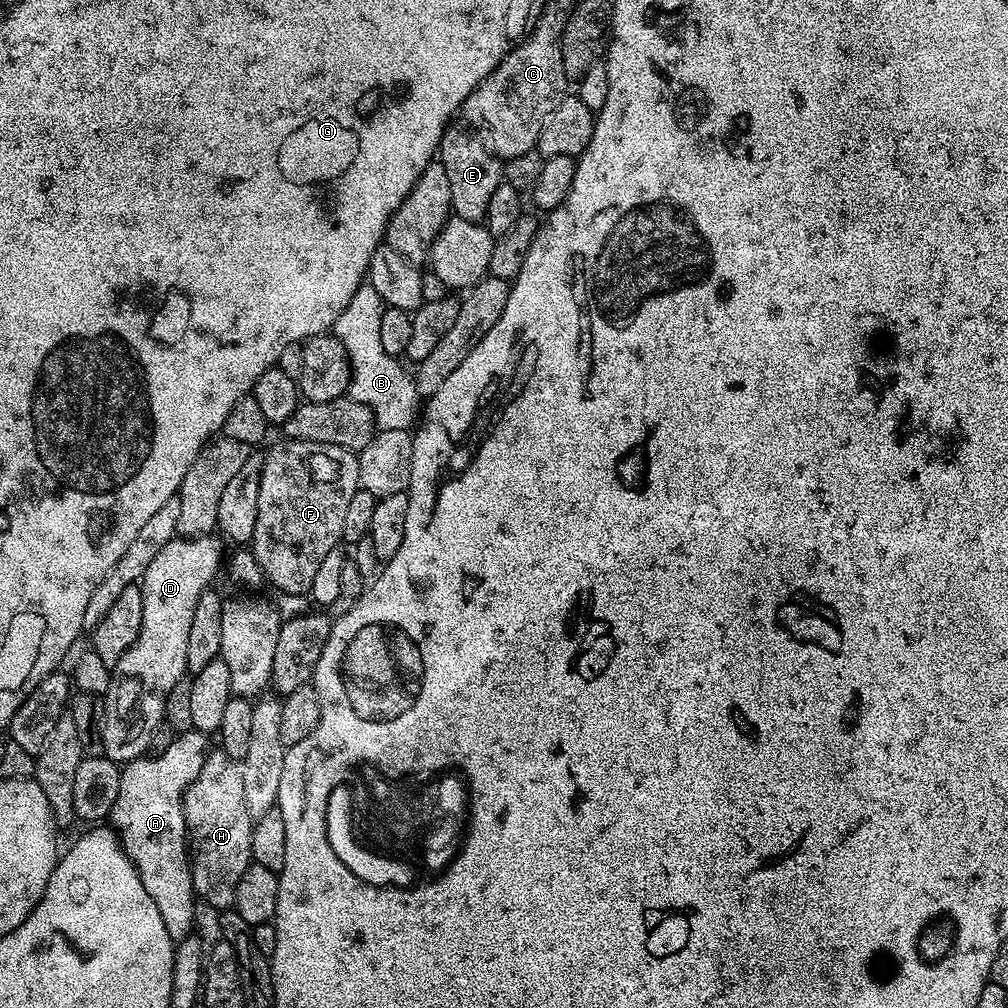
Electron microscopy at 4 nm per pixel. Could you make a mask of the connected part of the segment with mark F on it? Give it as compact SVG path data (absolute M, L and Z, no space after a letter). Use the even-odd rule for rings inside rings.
M285 439L284 444L276 444L267 449L262 466L262 486L258 486L258 523L254 526L254 538L250 545L258 566L262 566L265 581L277 588L277 593L289 596L303 596L322 558L330 550L338 547L342 540L342 521L346 519L346 509L350 498L354 498L360 487L360 465L357 453L351 448L330 446L322 442L302 442Z

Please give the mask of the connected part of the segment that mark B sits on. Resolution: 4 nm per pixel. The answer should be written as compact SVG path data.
M363 284L347 304L346 310L335 320L332 332L346 349L351 362L352 378L347 391L351 399L371 409L379 429L410 430L417 421L422 400L417 394L413 375L406 372L397 357L386 354L382 347L379 329L385 307L378 290L372 285Z

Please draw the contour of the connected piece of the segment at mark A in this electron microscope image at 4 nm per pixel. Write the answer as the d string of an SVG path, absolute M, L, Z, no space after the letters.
M181 732L162 754L156 757L145 754L138 760L127 761L120 770L118 798L110 817L111 827L118 833L120 845L138 870L142 886L146 886L146 894L154 898L154 906L158 906L158 914L162 914L162 922L166 922L166 930L174 942L185 940L194 932L192 923L196 920L198 897L192 885L188 827L184 821L184 789L194 782L194 778L198 778L198 770L202 770L204 759L210 751L208 740L209 737L203 732Z

